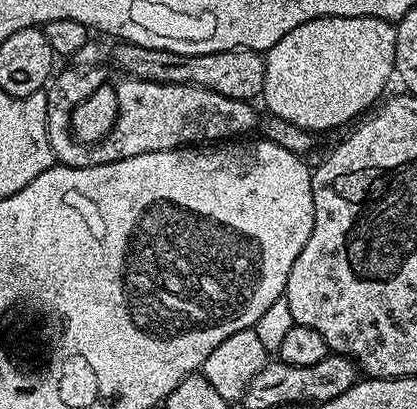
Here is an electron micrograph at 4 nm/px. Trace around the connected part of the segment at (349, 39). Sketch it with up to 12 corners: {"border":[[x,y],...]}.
{"border":[[313,18],[265,53],[266,111],[350,125],[393,80],[395,30]]}

